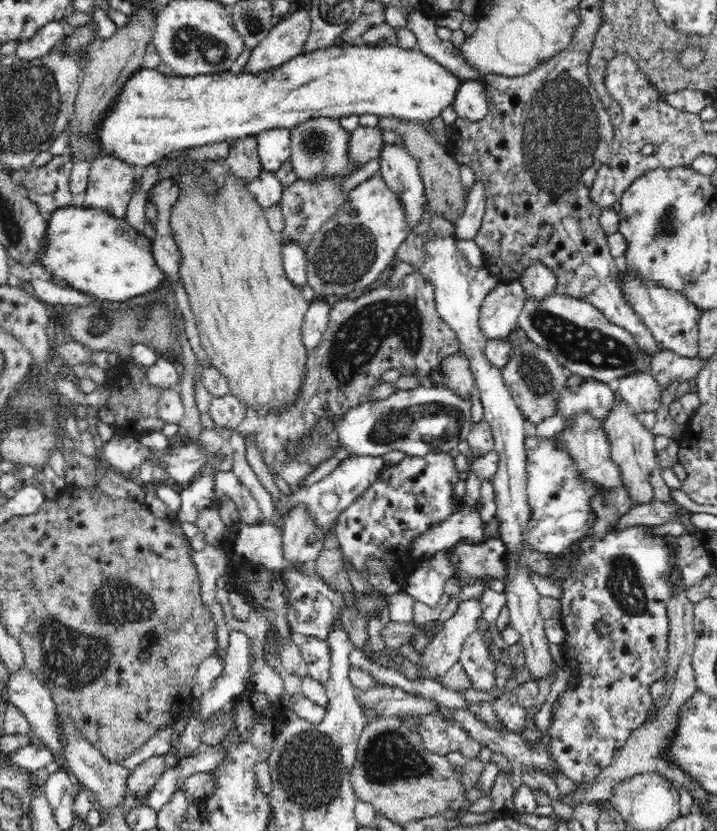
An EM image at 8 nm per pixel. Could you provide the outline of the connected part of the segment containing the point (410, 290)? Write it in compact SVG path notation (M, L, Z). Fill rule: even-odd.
M415 270L406 274L396 288L382 285L356 300L331 300L327 329L316 348L307 354L306 384L299 400L280 417L260 417L250 410L236 429L244 440L253 438L270 470L295 488L316 470L312 463L300 461L298 450L322 420L340 420L352 408L366 404L366 394L382 372L406 368L429 374L442 358L459 351L456 333L436 310L432 279Z

